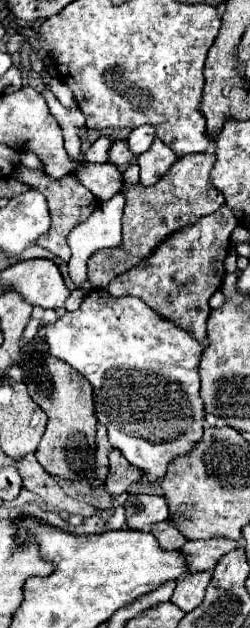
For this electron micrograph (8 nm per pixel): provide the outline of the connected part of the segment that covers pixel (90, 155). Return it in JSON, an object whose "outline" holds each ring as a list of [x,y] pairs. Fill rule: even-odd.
{"outline":[[[99,138],[87,152],[85,152],[85,162],[89,164],[103,164],[107,160],[107,152],[109,152],[109,138]]]}

